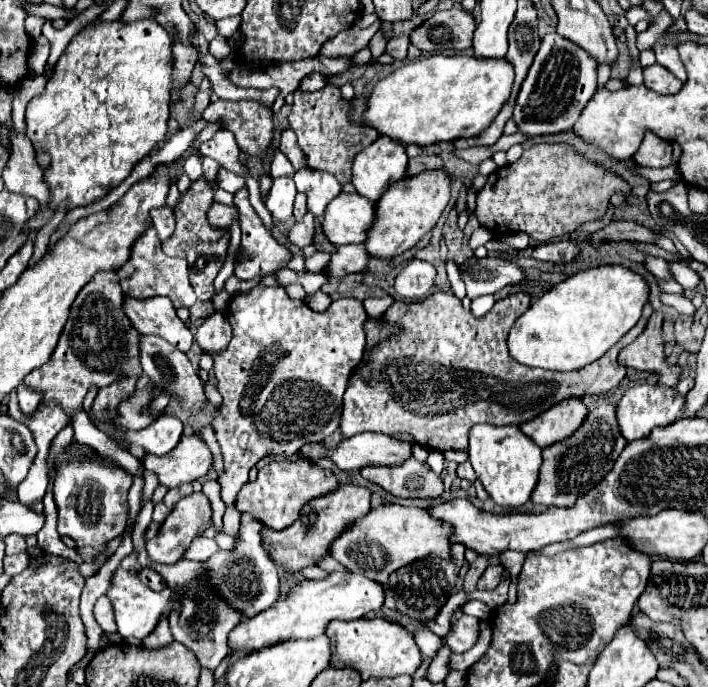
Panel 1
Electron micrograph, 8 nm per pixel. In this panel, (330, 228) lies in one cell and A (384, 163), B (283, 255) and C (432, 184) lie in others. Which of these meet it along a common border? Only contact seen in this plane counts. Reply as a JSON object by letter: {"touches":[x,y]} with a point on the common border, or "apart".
{"A":{"touches":[365,196]},"B":"apart","C":{"touches":[371,223]}}

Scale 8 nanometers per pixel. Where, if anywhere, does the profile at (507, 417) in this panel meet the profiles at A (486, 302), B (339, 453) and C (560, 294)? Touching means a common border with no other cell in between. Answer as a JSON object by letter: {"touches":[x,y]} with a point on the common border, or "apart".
{"A":{"touches":[484,314]},"B":{"touches":[372,431]},"C":{"touches":[570,370]}}

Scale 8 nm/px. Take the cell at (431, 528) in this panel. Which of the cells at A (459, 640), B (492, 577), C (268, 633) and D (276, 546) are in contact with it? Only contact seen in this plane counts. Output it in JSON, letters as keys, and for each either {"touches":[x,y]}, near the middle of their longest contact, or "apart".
{"A":"apart","B":"apart","C":{"touches":[367,576]},"D":{"touches":[345,529]}}

